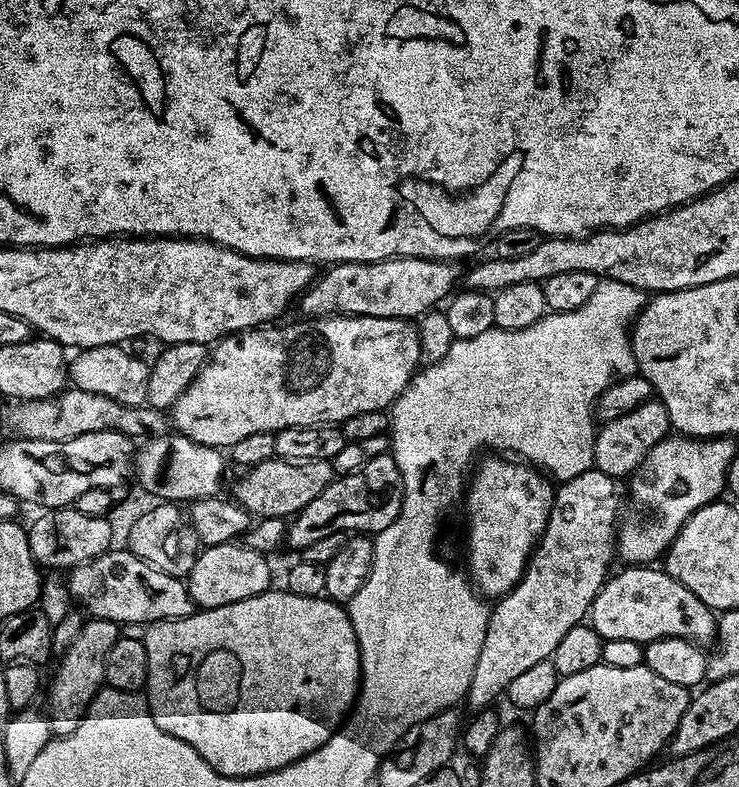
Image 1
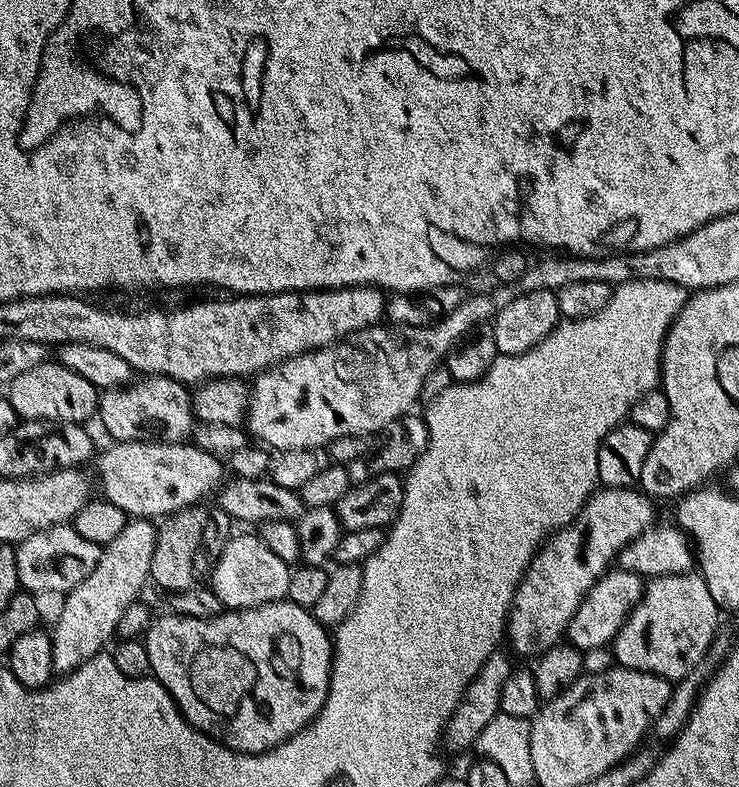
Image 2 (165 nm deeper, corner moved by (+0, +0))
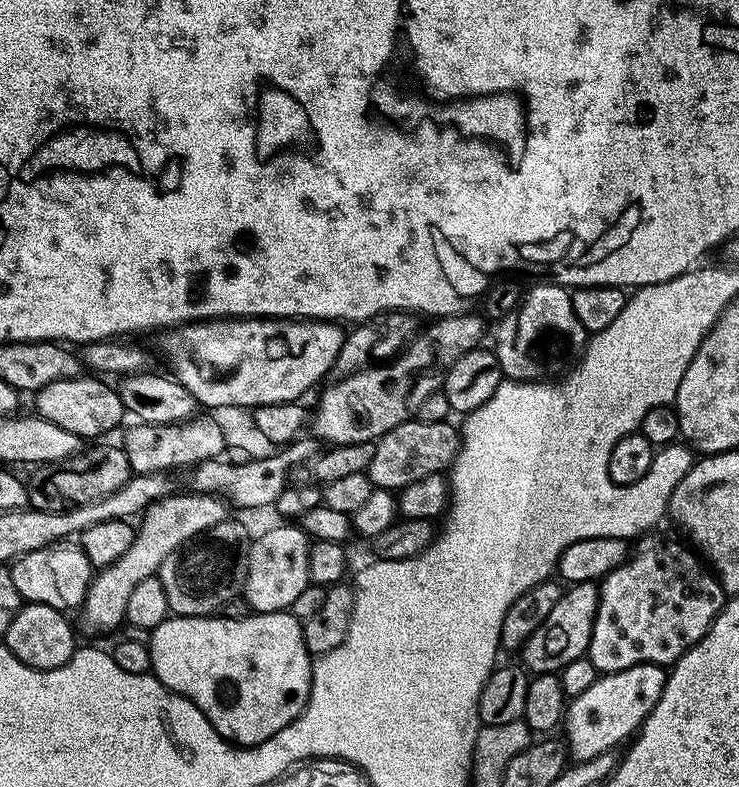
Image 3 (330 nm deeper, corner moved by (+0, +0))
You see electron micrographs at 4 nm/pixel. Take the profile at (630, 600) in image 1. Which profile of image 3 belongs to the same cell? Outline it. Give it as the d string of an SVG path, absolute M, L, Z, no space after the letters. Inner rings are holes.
M595 583L565 587L554 610L546 614L546 622L542 622L525 642L523 667L532 674L556 674L570 662L585 659L599 601L600 590Z

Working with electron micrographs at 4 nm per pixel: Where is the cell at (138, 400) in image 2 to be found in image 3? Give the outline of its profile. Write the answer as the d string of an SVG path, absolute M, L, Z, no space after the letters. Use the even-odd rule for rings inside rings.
M193 418L182 424L133 423L133 428L124 436L122 447L133 473L172 474L175 468L191 469L193 466L223 457L226 452L222 427L211 418Z

